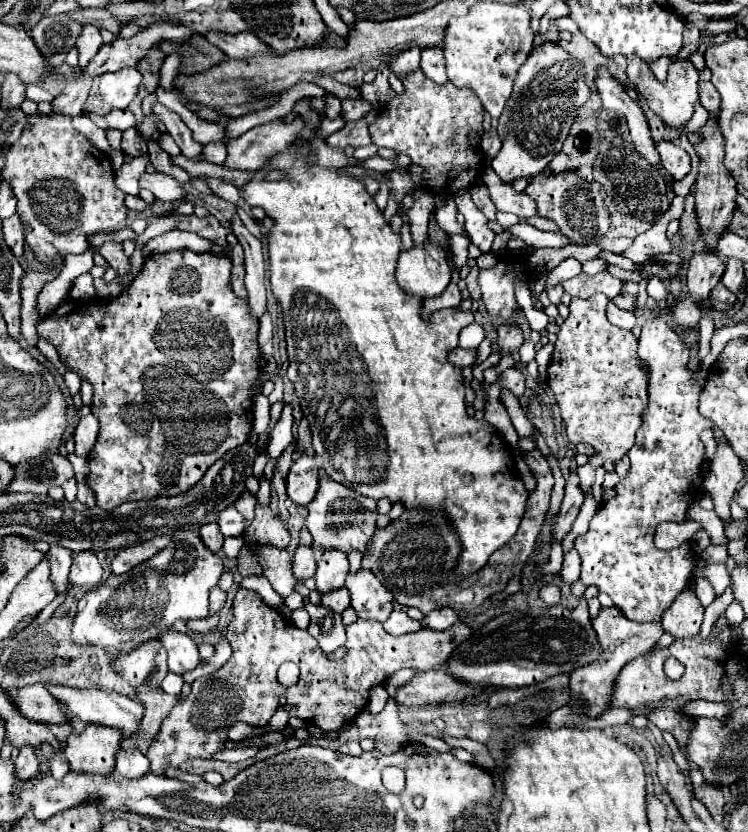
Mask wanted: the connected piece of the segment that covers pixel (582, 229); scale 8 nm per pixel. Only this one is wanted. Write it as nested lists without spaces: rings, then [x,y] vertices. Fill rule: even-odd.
[[[563,172],[563,174],[539,174],[535,180],[529,182],[525,190],[539,208],[541,218],[553,220],[559,226],[559,232],[571,238],[575,244],[591,244],[597,242],[609,230],[609,210],[601,198],[599,184],[587,182],[577,172]]]

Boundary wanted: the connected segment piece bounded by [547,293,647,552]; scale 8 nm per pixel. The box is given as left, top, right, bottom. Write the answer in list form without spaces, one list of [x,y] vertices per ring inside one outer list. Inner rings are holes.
[[[602,293],[591,296],[589,300],[573,298],[569,304],[569,318],[557,332],[555,350],[547,368],[547,382],[561,410],[569,440],[585,442],[595,448],[591,462],[577,468],[587,502],[583,502],[573,528],[563,538],[565,552],[573,548],[579,534],[587,532],[589,520],[595,516],[597,504],[592,492],[595,470],[607,460],[617,462],[627,454],[635,442],[639,426],[643,424],[643,406],[647,406],[647,370],[639,370],[639,362],[635,362],[637,336],[607,320],[608,302],[609,299]]]

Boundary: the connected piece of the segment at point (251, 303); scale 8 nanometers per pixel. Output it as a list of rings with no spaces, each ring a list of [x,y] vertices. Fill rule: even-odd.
[[[239,218],[233,222],[233,234],[239,238],[239,244],[245,250],[245,288],[247,288],[247,306],[253,318],[261,318],[267,312],[265,298],[265,264],[263,264],[263,246]]]

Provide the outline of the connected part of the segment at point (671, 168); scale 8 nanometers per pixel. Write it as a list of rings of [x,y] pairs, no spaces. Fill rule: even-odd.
[[[659,142],[657,150],[659,150],[659,156],[661,156],[663,168],[675,180],[683,180],[689,174],[689,170],[691,170],[691,156],[687,154],[687,150],[683,150],[681,146],[677,146],[673,142]]]

